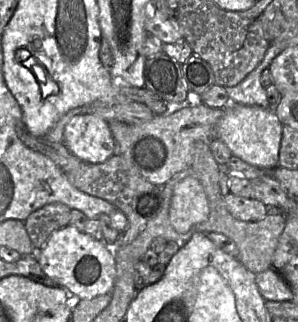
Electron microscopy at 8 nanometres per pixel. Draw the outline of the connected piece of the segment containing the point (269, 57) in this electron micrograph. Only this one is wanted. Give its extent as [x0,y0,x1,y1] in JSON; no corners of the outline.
[226,45,280,108]

